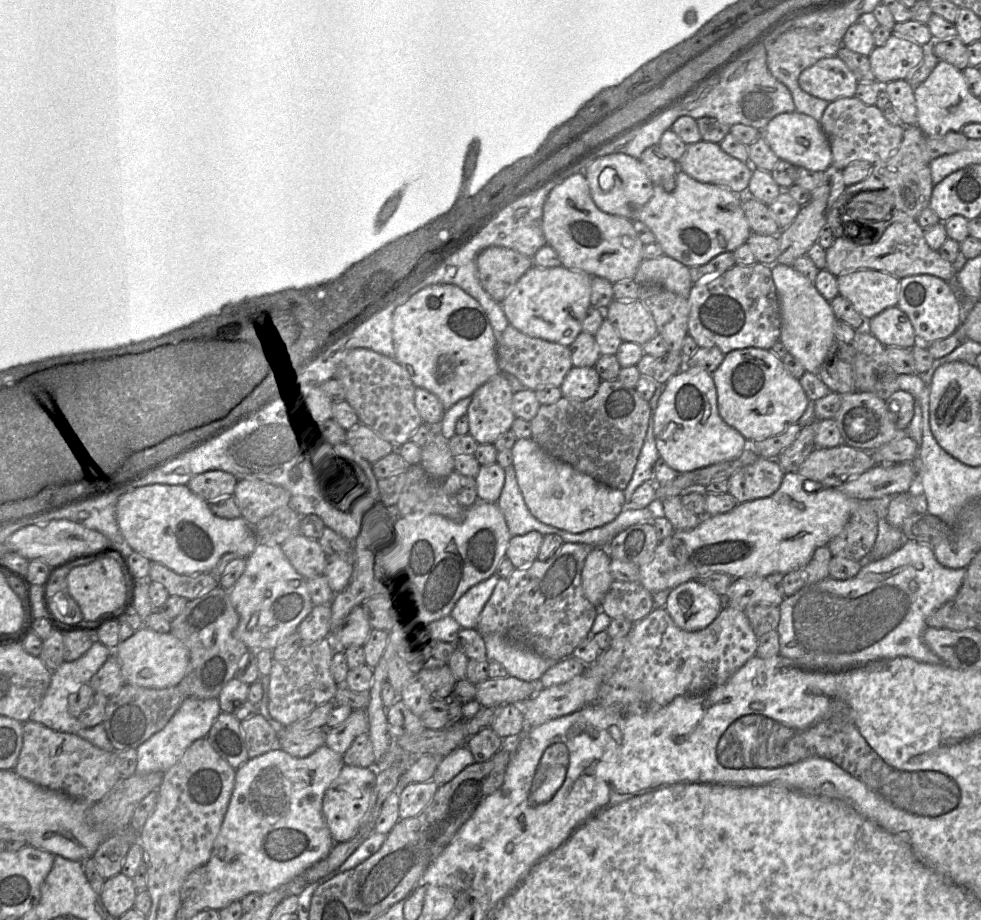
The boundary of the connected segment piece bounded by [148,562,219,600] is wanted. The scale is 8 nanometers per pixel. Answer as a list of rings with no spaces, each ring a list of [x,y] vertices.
[[[150,562],[148,579],[163,585],[170,595],[182,596],[187,600],[193,600],[219,585],[219,579],[212,573],[181,575],[158,562]]]

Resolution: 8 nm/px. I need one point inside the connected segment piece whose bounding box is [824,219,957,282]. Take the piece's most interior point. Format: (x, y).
(901, 251)

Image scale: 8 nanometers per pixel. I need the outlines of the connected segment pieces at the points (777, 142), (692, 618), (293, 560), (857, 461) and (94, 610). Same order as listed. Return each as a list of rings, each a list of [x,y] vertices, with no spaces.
[[[796,111],[778,114],[761,130],[761,136],[780,160],[785,160],[797,168],[824,172],[832,165],[829,141],[820,122],[809,115]]]
[[[689,580],[670,591],[664,608],[678,627],[698,631],[718,616],[722,596],[697,580]]]
[[[298,533],[286,539],[281,549],[294,569],[306,579],[323,574],[327,555],[317,539]]]
[[[840,444],[833,448],[815,448],[797,472],[824,488],[833,488],[874,466],[875,459],[870,452]]]
[[[110,558],[73,568],[68,574],[67,586],[69,594],[79,605],[85,621],[99,622],[106,613],[122,604],[125,595],[120,568],[116,561]]]

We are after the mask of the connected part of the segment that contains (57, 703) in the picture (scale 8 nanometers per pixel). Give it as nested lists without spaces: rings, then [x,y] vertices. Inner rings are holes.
[[[96,640],[92,646],[78,659],[71,662],[64,661],[57,670],[52,671],[50,686],[39,706],[30,716],[29,721],[43,724],[57,732],[78,735],[94,746],[105,751],[115,751],[102,723],[86,728],[80,723],[78,718],[72,716],[68,711],[68,696],[71,693],[77,692],[83,684],[90,683],[93,675],[100,669],[112,653],[113,650]]]

